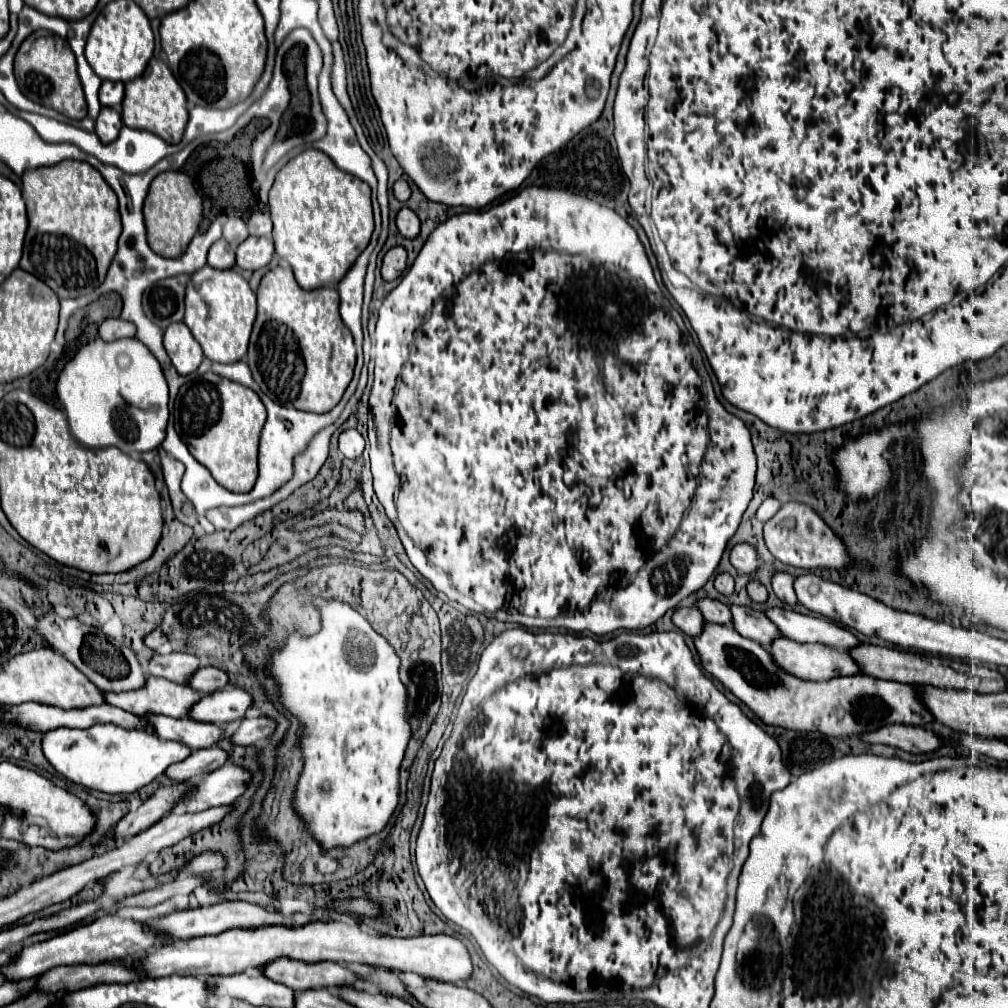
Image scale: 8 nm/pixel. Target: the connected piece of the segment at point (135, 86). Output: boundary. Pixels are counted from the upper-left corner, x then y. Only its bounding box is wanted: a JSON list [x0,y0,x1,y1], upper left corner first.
[123,60,189,144]

